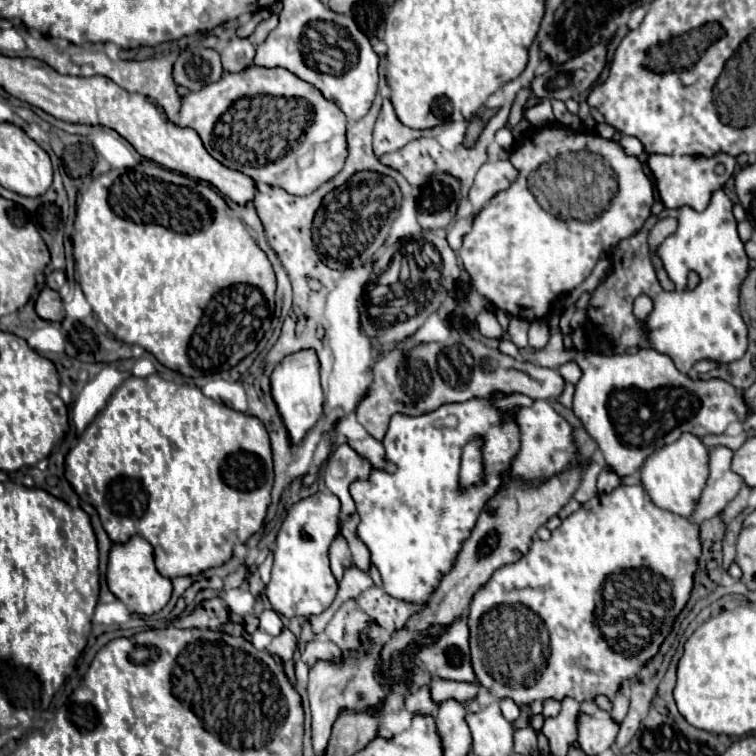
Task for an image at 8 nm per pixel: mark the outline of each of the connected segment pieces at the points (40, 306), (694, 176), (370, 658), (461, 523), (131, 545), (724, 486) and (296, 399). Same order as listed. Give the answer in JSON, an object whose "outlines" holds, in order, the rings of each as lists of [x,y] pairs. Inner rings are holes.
{"outlines":[[[[45,287],[35,303],[35,311],[41,319],[47,319],[47,321],[63,321],[65,317],[65,309],[63,309],[63,301],[59,297],[57,291]]],[[[717,153],[713,157],[675,157],[675,155],[651,155],[649,157],[649,169],[655,177],[655,185],[657,185],[657,191],[659,191],[659,197],[661,201],[665,203],[665,207],[669,209],[675,209],[675,207],[683,207],[683,205],[689,205],[697,211],[703,211],[709,203],[709,197],[715,189],[723,187],[725,181],[733,175],[733,169],[737,165],[737,159],[733,155],[727,155],[727,153]],[[715,163],[723,163],[727,173],[725,175],[715,175],[711,173],[713,165]]],[[[375,621],[375,629],[371,629],[371,645],[367,645],[367,653],[351,653],[347,657],[341,657],[339,661],[317,661],[311,667],[307,693],[311,703],[311,715],[313,715],[315,755],[323,755],[327,747],[327,739],[331,735],[331,727],[343,709],[355,709],[355,711],[363,711],[369,707],[375,709],[377,703],[385,697],[381,685],[375,681],[375,669],[377,669],[379,649],[381,649],[381,631],[383,627]]],[[[471,399],[465,403],[443,405],[433,413],[421,417],[405,417],[395,415],[389,423],[389,431],[383,439],[387,461],[395,463],[395,473],[371,471],[367,481],[355,481],[351,485],[351,495],[357,503],[357,513],[361,515],[361,523],[357,533],[361,541],[367,545],[371,553],[371,561],[377,565],[383,589],[401,601],[423,605],[429,595],[439,585],[441,577],[451,569],[463,541],[469,537],[483,505],[495,495],[501,485],[501,473],[509,469],[513,455],[519,449],[519,431],[515,423],[501,423],[503,411],[497,411],[483,399]],[[475,435],[483,435],[483,457],[485,457],[485,483],[481,487],[459,489],[459,461],[463,445]]],[[[133,535],[127,543],[123,543],[123,545],[115,543],[111,547],[107,585],[109,585],[109,591],[121,603],[125,603],[125,607],[131,613],[137,613],[137,615],[153,615],[153,613],[161,611],[171,597],[171,581],[161,577],[159,571],[155,569],[153,547],[141,535]]],[[[727,447],[709,451],[709,481],[695,505],[693,515],[689,517],[695,525],[701,525],[703,521],[719,515],[741,489],[743,479],[731,471],[731,457],[733,451]]],[[[301,351],[295,353],[273,371],[271,375],[271,393],[277,403],[277,409],[281,413],[281,419],[285,423],[285,429],[289,431],[289,437],[293,443],[299,443],[303,435],[321,419],[323,415],[323,391],[319,383],[319,361],[313,351]]]]}

